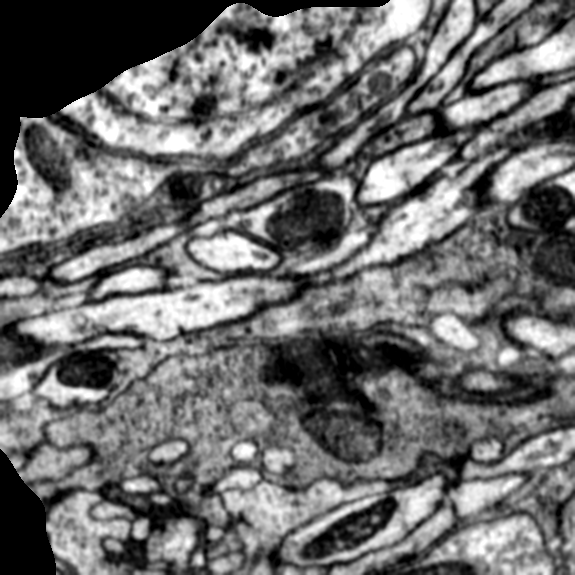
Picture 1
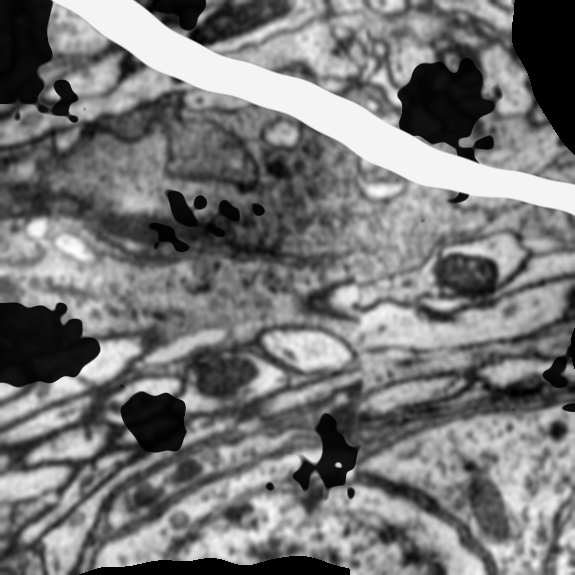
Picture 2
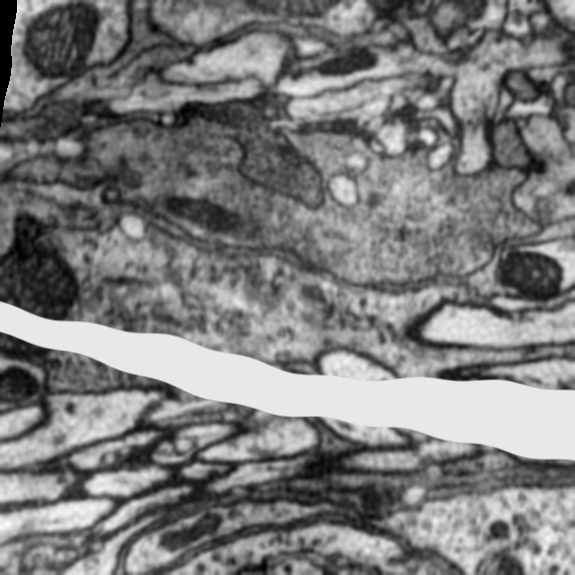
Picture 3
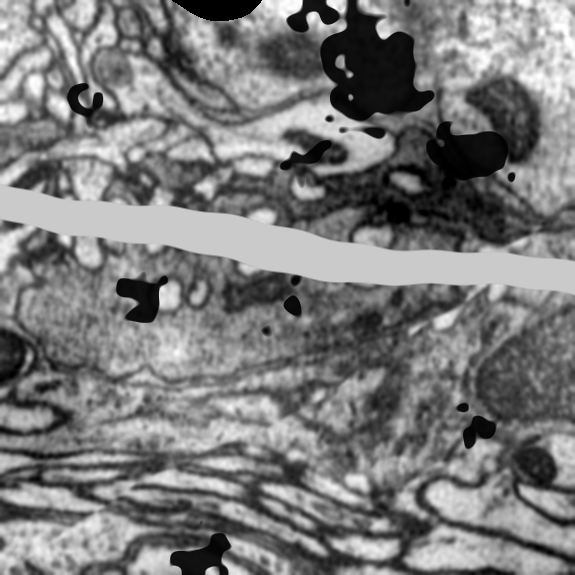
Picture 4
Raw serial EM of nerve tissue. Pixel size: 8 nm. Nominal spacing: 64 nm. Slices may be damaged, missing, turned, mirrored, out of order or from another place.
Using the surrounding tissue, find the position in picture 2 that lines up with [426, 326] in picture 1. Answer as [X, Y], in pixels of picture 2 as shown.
[115, 260]

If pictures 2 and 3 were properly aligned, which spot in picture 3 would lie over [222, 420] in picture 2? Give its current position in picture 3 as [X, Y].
[257, 472]

